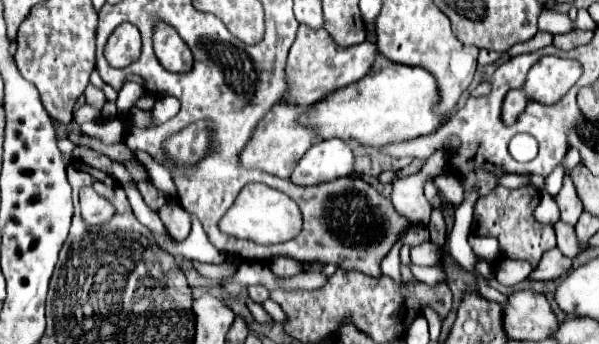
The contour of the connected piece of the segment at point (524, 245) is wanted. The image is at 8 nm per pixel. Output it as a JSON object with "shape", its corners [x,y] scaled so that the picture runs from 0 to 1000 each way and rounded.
{"shape":[[[828,544],[815,573],[801,573],[791,596],[791,642],[785,660],[788,683],[828,689],[835,701],[835,730],[848,753],[871,753],[895,770],[895,747],[908,730],[908,654],[898,648],[888,625],[891,602],[903,584],[903,564],[895,549],[845,549]]]}

